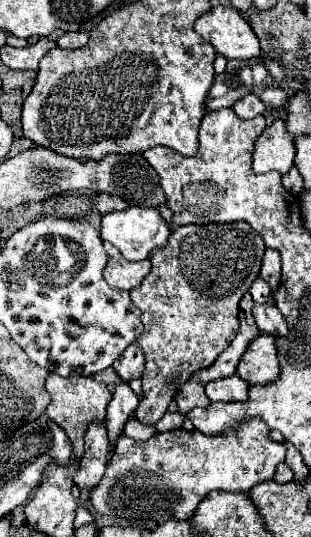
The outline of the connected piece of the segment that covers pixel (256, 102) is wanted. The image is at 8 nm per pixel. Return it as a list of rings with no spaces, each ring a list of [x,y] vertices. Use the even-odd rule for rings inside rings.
[[[246,95],[242,99],[238,99],[234,105],[232,105],[232,111],[240,117],[240,119],[254,119],[256,115],[262,115],[266,111],[264,103],[256,97],[256,95]]]

